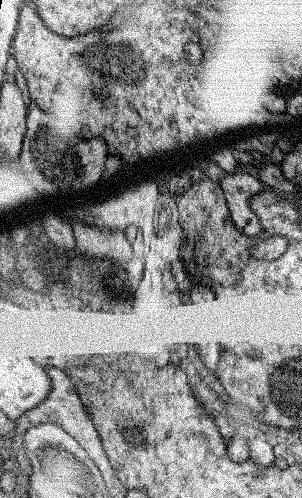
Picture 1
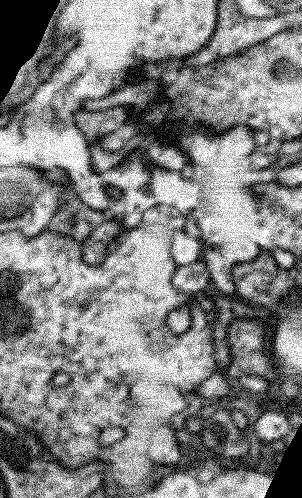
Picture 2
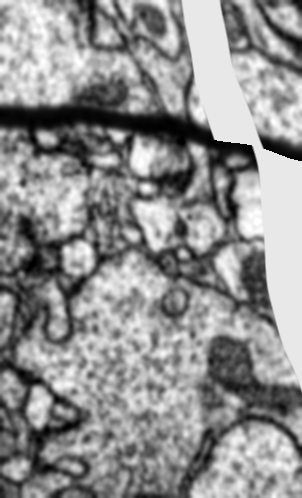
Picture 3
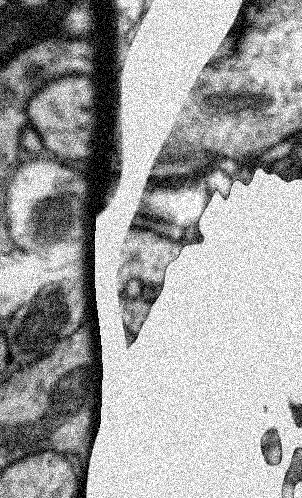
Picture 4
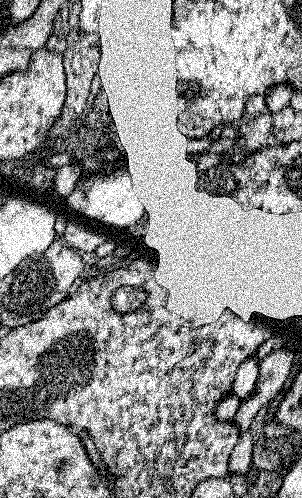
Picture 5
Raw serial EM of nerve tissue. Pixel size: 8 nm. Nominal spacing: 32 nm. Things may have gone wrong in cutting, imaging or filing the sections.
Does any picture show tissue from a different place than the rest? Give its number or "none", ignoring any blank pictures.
none

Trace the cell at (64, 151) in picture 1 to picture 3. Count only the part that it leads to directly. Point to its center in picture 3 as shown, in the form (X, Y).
(252, 273)

